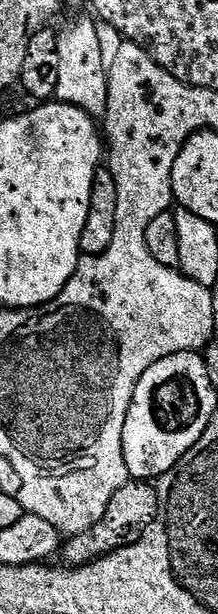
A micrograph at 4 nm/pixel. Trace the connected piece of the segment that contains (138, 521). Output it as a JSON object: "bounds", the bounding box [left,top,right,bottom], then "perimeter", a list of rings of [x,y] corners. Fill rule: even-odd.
{"bounds":[61,479,159,567],"perimeter":[[[129,479],[113,499],[109,499],[109,507],[105,515],[89,531],[76,533],[66,538],[61,549],[61,557],[71,567],[90,565],[98,557],[106,557],[107,554],[124,549],[126,545],[137,543],[143,537],[143,532],[155,521],[159,514],[159,491],[154,484]]]}

